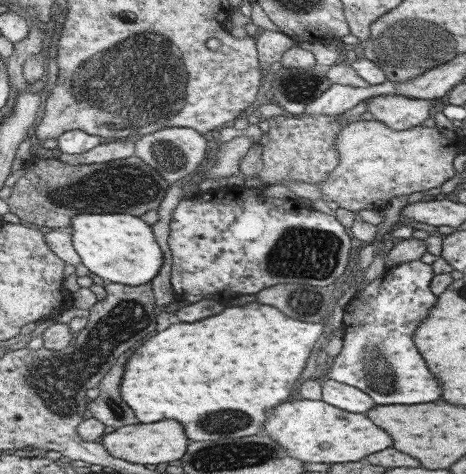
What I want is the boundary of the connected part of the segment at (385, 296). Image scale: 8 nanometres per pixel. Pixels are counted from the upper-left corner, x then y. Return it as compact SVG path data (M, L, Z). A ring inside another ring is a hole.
M419 259L411 262L402 262L392 266L387 271L369 281L365 288L357 291L343 310L345 324L344 342L339 353L333 357L333 362L327 369L326 378L348 384L361 390L373 398L377 405L381 404L415 404L415 402L433 402L439 398L441 388L429 374L425 362L421 360L419 352L411 344L411 332L415 330L417 322L421 322L427 310L435 304L435 296L431 294L431 280L434 277L431 265Z

